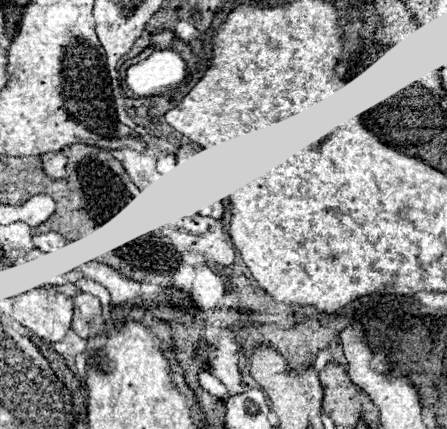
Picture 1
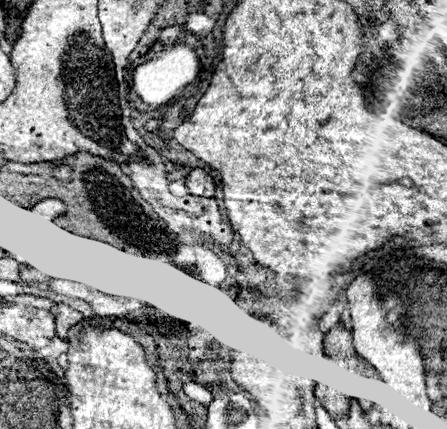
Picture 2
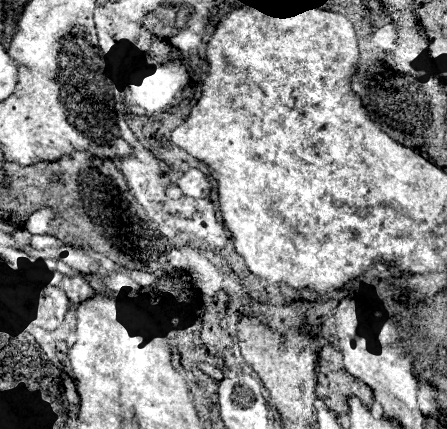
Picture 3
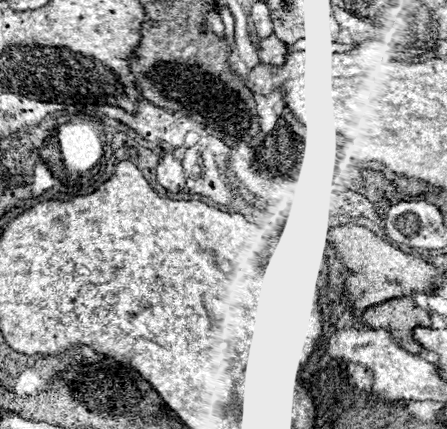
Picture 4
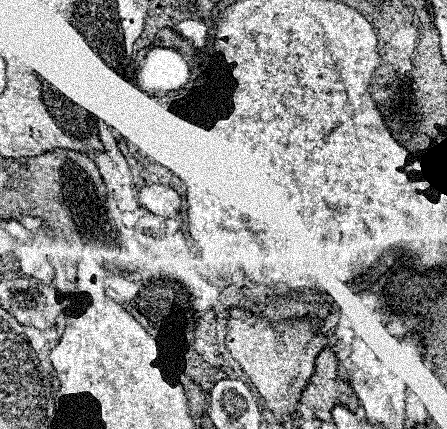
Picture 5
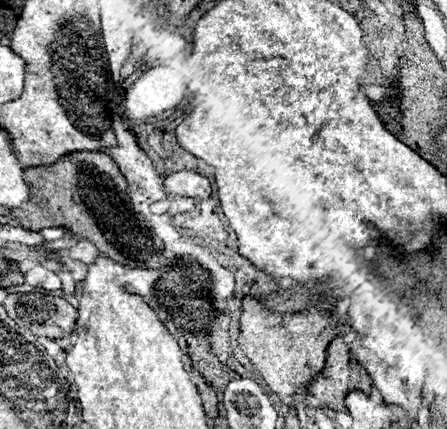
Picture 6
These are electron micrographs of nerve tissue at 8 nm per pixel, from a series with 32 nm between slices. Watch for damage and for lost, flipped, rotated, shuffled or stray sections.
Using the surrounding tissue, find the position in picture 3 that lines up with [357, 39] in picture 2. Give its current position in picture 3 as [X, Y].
[350, 50]

